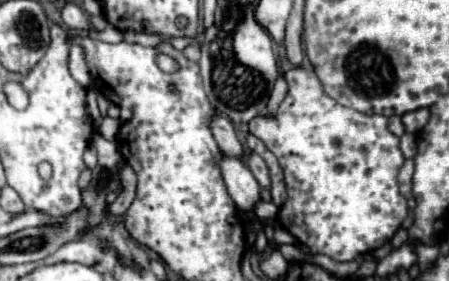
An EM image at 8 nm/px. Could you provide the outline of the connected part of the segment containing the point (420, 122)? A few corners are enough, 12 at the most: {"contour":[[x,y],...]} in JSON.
{"contour":[[428,108],[402,116],[406,132],[418,134],[430,118]]}

